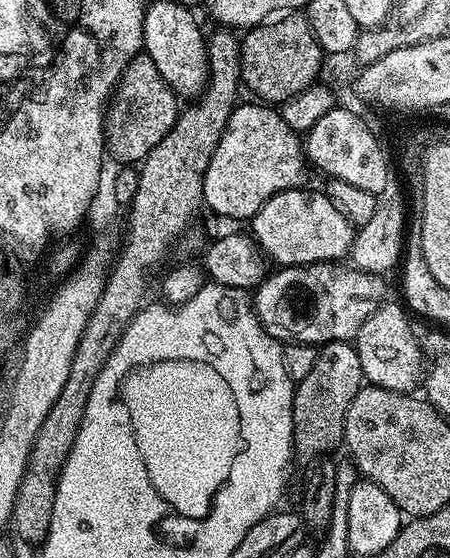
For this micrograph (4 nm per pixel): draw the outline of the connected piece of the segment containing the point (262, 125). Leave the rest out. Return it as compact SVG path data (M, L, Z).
M239 103L232 113L226 132L212 154L212 162L208 162L208 170L202 176L205 207L230 220L249 221L267 200L299 187L308 169L299 133L293 132L269 103L253 103Z

